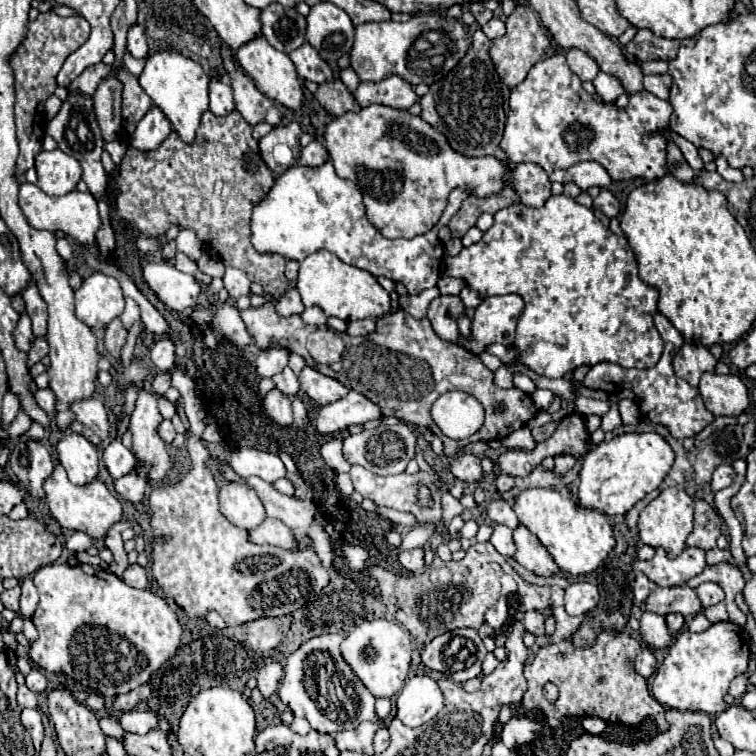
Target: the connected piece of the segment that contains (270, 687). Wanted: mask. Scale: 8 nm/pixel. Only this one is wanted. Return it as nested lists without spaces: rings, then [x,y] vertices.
[[[270,662],[258,670],[258,690],[264,698],[270,698],[282,680],[282,666],[278,662]]]

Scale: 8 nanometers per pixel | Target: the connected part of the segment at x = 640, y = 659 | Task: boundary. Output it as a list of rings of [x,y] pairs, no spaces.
[[[644,648],[638,656],[636,656],[636,672],[644,678],[650,678],[656,672],[656,658],[652,654],[650,648]]]

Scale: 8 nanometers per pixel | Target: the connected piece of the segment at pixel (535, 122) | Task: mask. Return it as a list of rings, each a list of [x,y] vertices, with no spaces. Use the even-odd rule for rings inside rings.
[[[554,54],[534,64],[526,80],[512,90],[508,122],[500,148],[508,154],[510,162],[534,162],[546,172],[552,172],[556,168],[568,168],[582,160],[592,160],[604,166],[612,180],[630,180],[636,176],[644,180],[658,180],[666,176],[666,138],[662,132],[668,130],[670,114],[672,106],[646,90],[630,96],[626,108],[618,108],[616,102],[596,102],[582,88],[580,78],[568,68],[564,54]]]

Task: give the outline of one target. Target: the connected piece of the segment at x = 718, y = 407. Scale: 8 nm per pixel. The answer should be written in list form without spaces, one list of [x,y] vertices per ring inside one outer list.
[[[706,372],[700,378],[698,390],[702,394],[704,406],[714,416],[738,416],[750,404],[744,382],[734,374],[720,376],[714,372]]]

